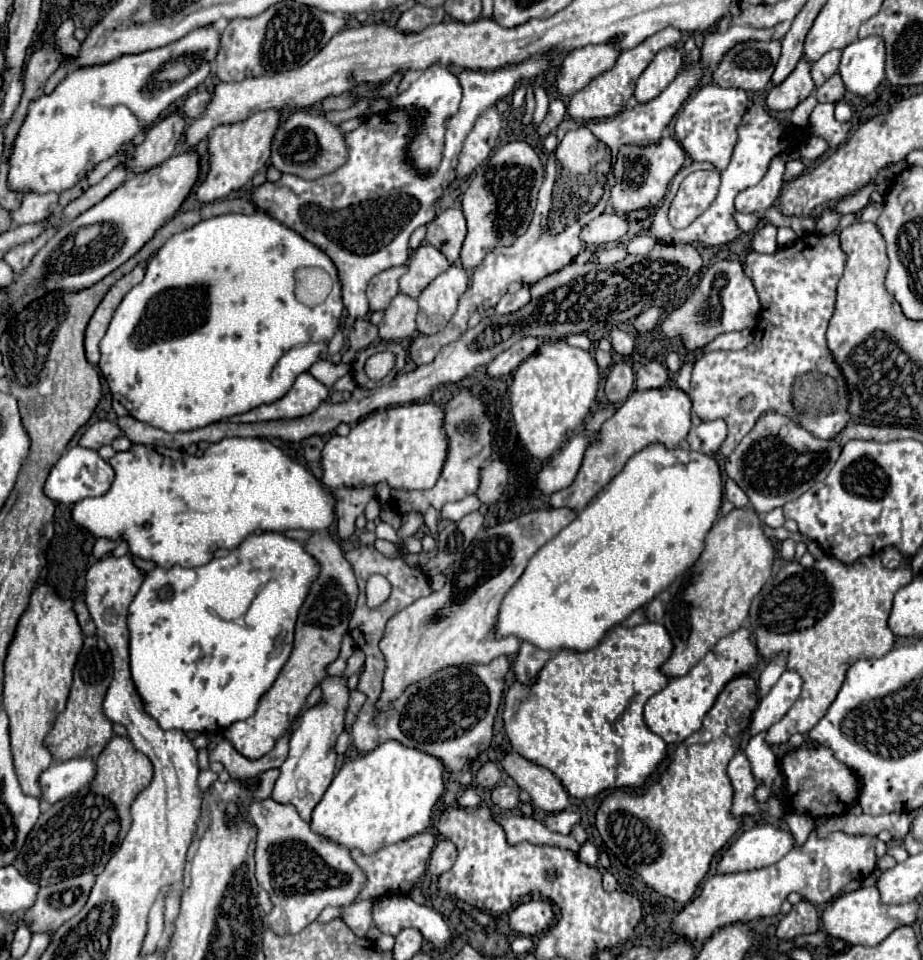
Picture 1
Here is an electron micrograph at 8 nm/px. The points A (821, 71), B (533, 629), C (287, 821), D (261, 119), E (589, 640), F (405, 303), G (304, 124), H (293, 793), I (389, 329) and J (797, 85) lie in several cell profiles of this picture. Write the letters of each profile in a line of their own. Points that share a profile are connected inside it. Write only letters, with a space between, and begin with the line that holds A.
A
B E
C
D
F I
G
H
J

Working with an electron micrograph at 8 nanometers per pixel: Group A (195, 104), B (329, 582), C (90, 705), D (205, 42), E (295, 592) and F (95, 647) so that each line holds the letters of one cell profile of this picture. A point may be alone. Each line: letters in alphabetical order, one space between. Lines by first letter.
A
B
C F
D
E

